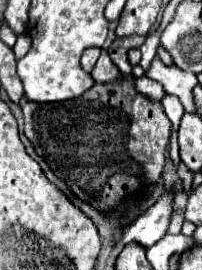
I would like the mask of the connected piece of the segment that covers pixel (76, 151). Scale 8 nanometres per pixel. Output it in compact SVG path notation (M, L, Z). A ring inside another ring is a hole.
M140 35L116 38L108 48L112 62L124 74L122 82L96 84L96 94L64 102L38 104L26 98L20 102L24 112L24 134L34 144L36 154L50 164L54 174L62 178L78 198L90 202L100 212L110 212L130 192L150 190L160 182L164 168L172 124L162 104L144 96L140 96L140 114L136 114L138 92L132 86L127 57L128 51L140 48L144 40L146 36Z

